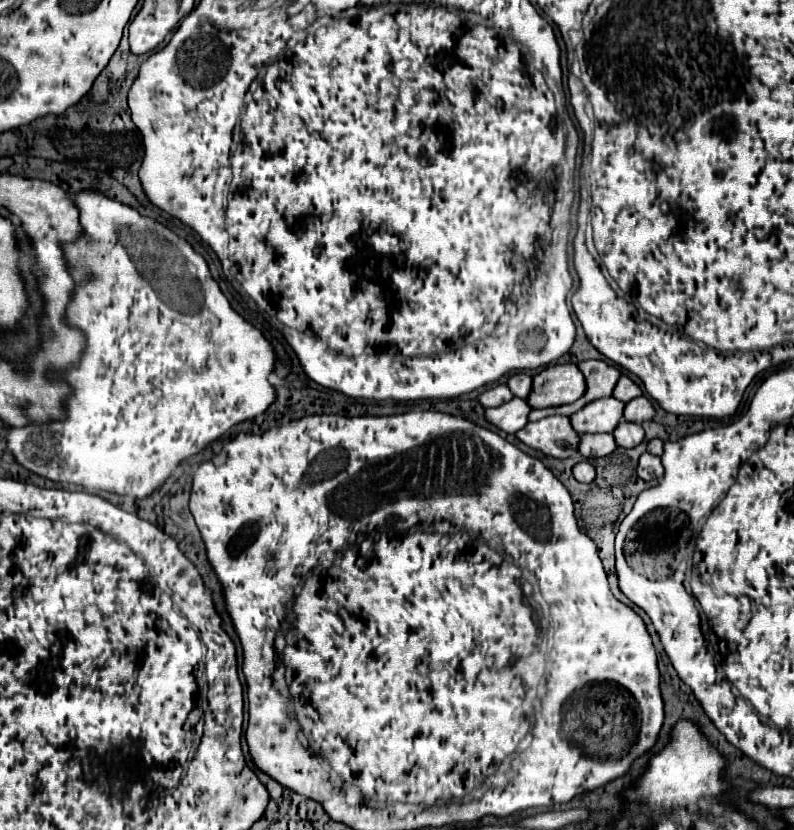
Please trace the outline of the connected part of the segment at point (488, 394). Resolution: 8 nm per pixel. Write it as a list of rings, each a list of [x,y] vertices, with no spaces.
[[[497,384],[497,386],[493,386],[493,388],[485,390],[485,392],[481,392],[481,394],[477,396],[479,404],[481,404],[481,406],[485,406],[485,408],[501,406],[501,404],[509,402],[511,398],[513,398],[513,394],[511,394],[511,390],[509,390],[505,384]]]

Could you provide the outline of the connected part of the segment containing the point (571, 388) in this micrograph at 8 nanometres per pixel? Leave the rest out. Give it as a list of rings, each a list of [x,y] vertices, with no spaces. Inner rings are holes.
[[[553,364],[533,376],[533,388],[527,396],[531,408],[549,408],[575,402],[585,394],[583,374],[575,364]]]

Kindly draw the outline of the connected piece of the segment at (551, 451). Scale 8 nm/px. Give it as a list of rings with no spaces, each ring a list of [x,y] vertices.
[[[547,416],[539,422],[525,424],[515,436],[529,448],[541,450],[553,458],[569,458],[577,454],[579,434],[571,428],[567,416]]]

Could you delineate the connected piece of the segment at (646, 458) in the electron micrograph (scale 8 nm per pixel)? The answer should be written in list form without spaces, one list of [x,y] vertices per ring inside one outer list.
[[[645,452],[639,458],[639,466],[637,466],[637,476],[643,478],[645,482],[653,482],[659,480],[663,476],[663,464],[659,456],[651,456],[649,452]]]

